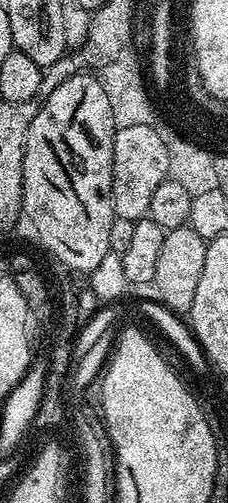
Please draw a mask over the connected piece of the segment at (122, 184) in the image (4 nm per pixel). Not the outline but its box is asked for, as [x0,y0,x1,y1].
[112,123,169,219]

